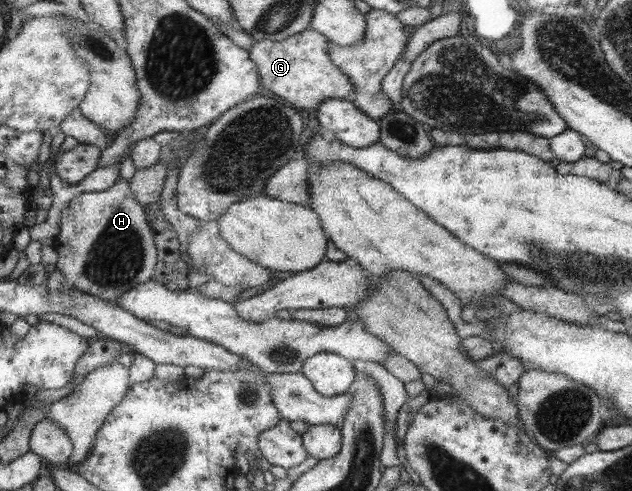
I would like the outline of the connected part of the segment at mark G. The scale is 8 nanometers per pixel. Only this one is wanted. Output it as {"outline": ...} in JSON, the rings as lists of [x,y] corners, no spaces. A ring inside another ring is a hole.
{"outline":[[[310,27],[280,41],[254,42],[248,48],[260,74],[261,84],[294,108],[304,112],[314,111],[328,98],[349,99],[354,93],[350,78],[329,57],[327,38]]]}

